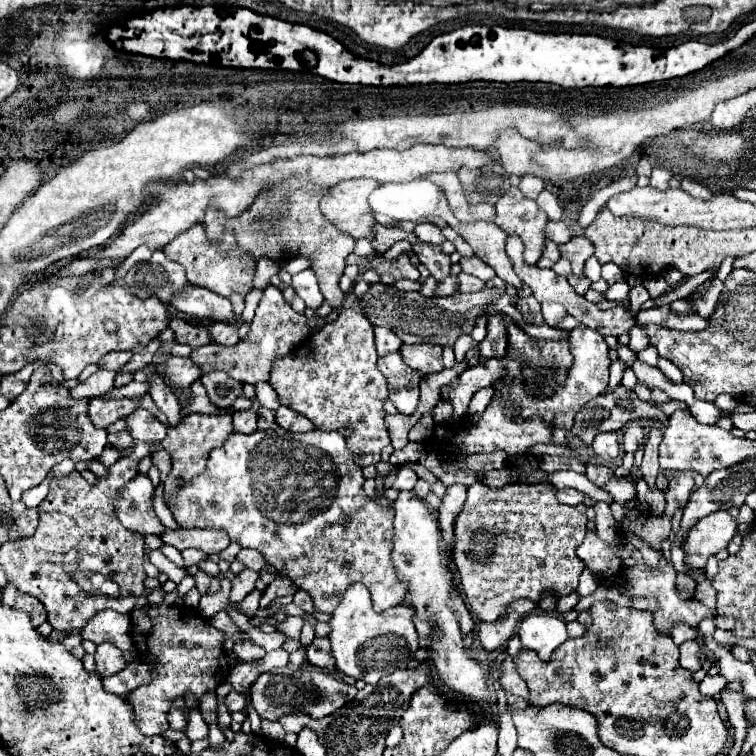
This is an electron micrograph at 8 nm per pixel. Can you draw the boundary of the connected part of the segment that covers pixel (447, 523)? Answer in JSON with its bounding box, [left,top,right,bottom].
[440,485,466,549]

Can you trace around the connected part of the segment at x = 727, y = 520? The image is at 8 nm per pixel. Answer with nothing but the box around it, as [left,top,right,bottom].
[684,509,736,569]

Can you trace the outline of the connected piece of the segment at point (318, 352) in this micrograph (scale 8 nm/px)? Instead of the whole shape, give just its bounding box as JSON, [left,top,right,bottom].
[268,309,390,467]

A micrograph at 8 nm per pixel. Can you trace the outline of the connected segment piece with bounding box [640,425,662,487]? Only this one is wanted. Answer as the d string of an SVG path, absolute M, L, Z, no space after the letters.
M654 425L650 429L650 439L646 443L644 461L640 465L640 473L642 473L642 477L646 479L646 483L650 487L654 487L656 477L658 477L658 471L660 471L660 465L658 465L658 445L660 445L660 439L662 439L662 427L660 425Z

